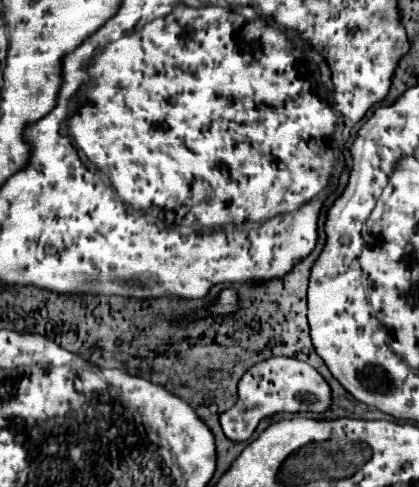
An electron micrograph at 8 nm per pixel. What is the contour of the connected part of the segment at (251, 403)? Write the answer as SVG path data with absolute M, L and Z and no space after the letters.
M275 356L269 360L263 360L261 364L255 364L249 368L243 378L239 380L239 400L237 404L221 414L221 428L225 436L235 442L245 442L243 438L249 438L259 420L277 414L277 412L313 412L323 414L331 408L331 388L323 380L323 376L303 360L287 358L287 356Z

